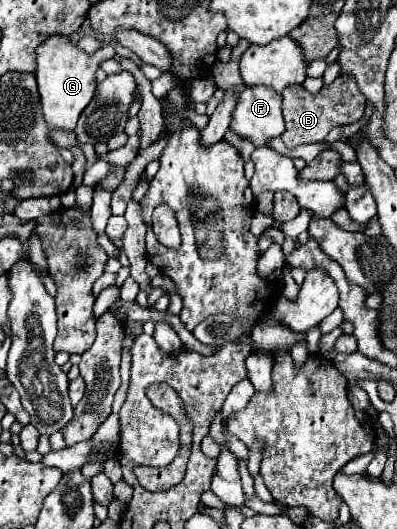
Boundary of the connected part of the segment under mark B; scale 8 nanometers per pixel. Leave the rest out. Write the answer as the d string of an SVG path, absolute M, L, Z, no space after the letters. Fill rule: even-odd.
M341 74L333 84L323 86L317 94L309 94L301 84L293 84L283 90L283 118L285 118L285 132L281 140L287 148L295 148L299 144L321 142L329 134L333 126L353 124L363 118L365 110L365 96L357 88L357 80L351 74Z

